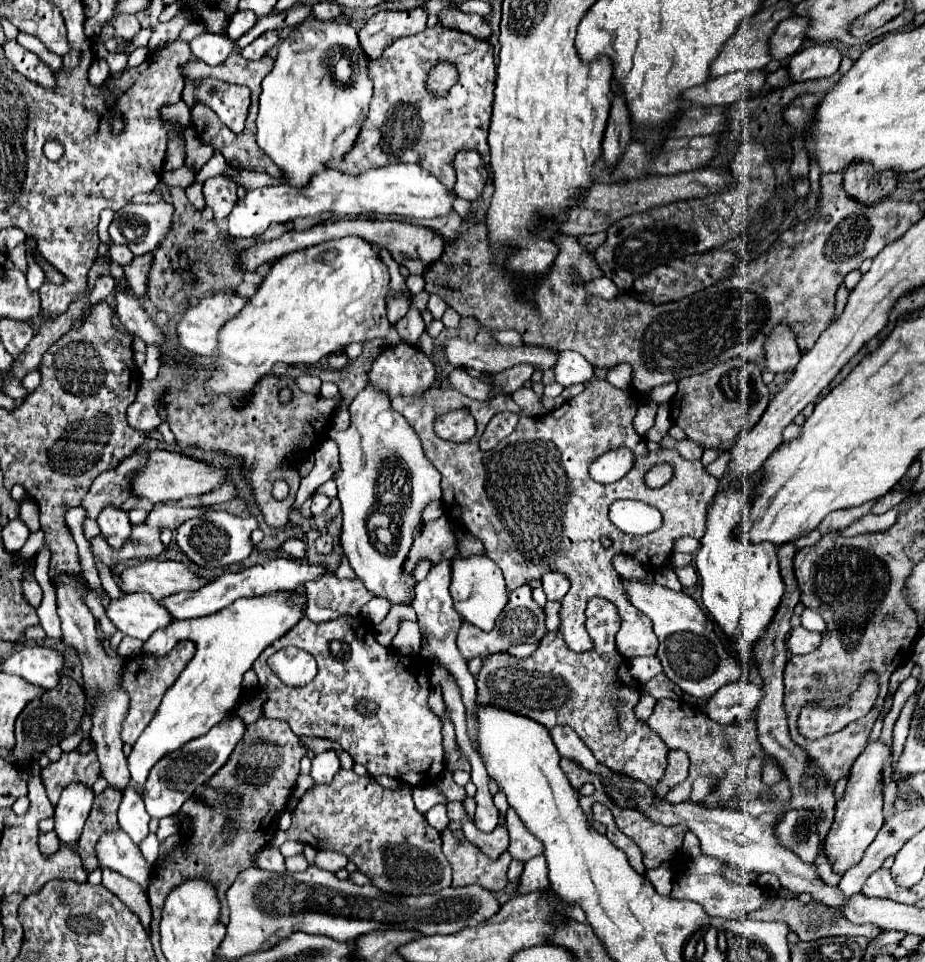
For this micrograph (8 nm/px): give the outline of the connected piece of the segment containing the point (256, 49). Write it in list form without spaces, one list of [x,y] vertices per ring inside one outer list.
[[[266,32],[262,36],[258,36],[252,44],[248,44],[244,50],[242,50],[242,56],[248,58],[248,60],[260,60],[264,54],[268,54],[270,48],[274,48],[278,44],[278,32]]]

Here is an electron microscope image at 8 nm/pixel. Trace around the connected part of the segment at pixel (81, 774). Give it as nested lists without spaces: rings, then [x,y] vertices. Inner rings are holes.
[[[72,751],[63,753],[58,762],[52,762],[52,766],[44,768],[42,782],[46,786],[50,802],[56,804],[64,786],[72,782],[94,784],[98,772],[100,772],[100,764],[95,751],[88,753]]]

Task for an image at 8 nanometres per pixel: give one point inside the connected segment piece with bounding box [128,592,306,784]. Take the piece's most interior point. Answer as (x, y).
(227, 643)

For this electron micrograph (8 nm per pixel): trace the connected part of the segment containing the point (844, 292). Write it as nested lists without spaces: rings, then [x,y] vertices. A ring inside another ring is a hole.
[[[842,284],[836,293],[836,307],[835,307],[834,318],[832,319],[833,322],[844,311],[846,302],[848,300],[848,296],[849,296],[849,291],[846,288],[846,286],[844,284]]]

